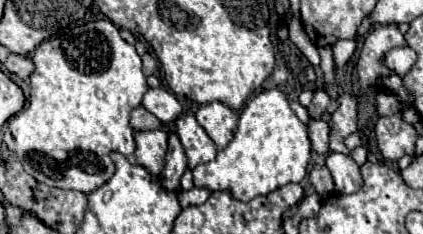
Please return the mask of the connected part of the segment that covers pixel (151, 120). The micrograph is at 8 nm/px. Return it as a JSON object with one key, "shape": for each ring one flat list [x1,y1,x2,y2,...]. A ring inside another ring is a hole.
{"shape":[[139,106,131,112,131,128,133,130,159,130,161,122,149,110]]}

